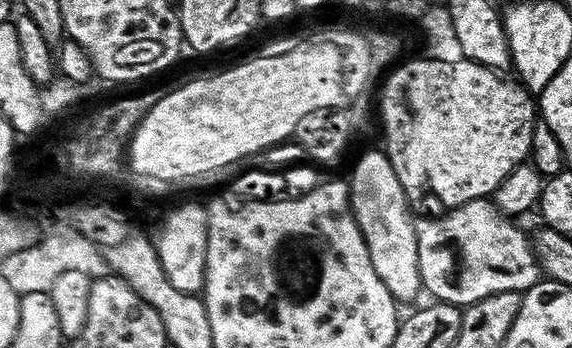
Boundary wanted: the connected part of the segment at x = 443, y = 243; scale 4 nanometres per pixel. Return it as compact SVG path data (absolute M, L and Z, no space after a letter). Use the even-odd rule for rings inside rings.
M488 198L472 199L463 205L446 210L446 215L438 219L414 218L415 241L419 245L419 273L421 285L426 292L433 294L434 300L442 303L454 303L462 309L470 307L483 297L491 297L504 291L522 293L534 287L542 278L543 272L537 262L537 252L533 250L530 236L524 235L516 227L514 220L501 211Z

